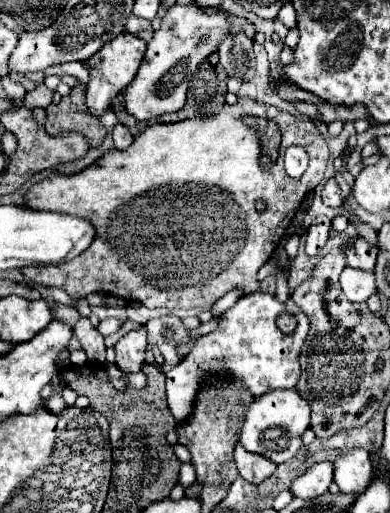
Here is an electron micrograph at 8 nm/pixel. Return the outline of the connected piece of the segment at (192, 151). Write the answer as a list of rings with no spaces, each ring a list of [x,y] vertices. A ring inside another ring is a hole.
[[[239,98],[233,106],[223,104],[219,112],[209,116],[195,116],[175,124],[147,126],[127,150],[111,150],[79,174],[53,174],[31,186],[25,206],[91,220],[97,228],[97,236],[83,254],[67,264],[33,266],[23,268],[21,272],[29,282],[67,290],[71,298],[87,298],[91,292],[103,292],[125,300],[139,300],[147,308],[203,308],[233,288],[239,288],[241,296],[253,294],[259,290],[259,268],[275,252],[287,226],[301,208],[303,198],[323,180],[327,158],[327,142],[313,120],[297,118],[285,110],[271,108],[251,98]],[[251,112],[275,114],[275,122],[283,132],[279,160],[271,170],[263,170],[259,166],[261,140],[255,128],[241,120]],[[295,144],[303,146],[311,158],[309,168],[301,178],[287,176],[283,168],[283,152]],[[257,198],[263,198],[269,204],[267,212],[257,212]]]

